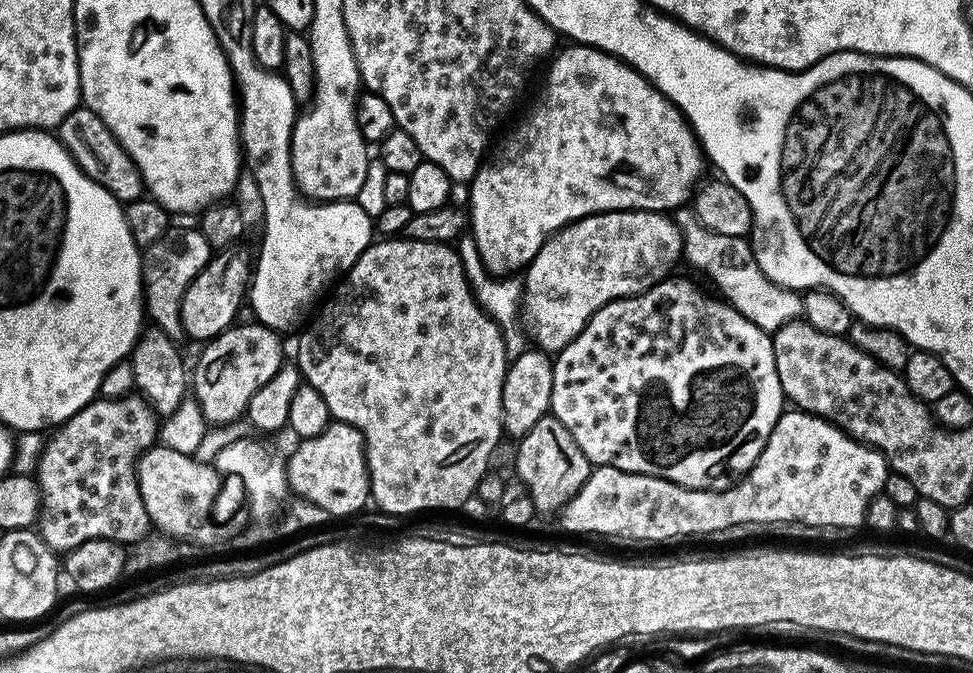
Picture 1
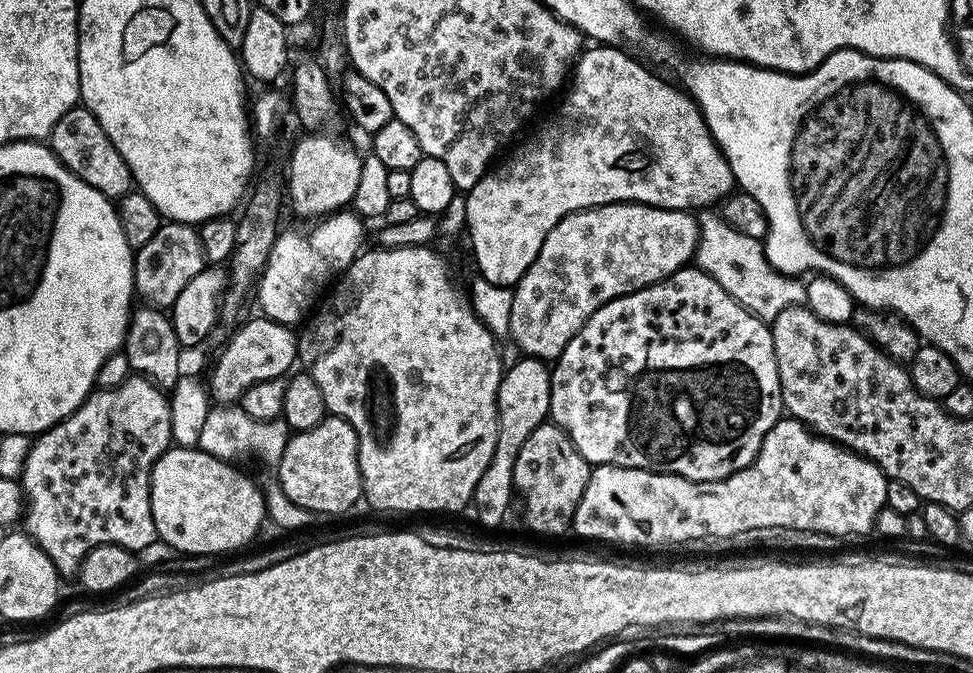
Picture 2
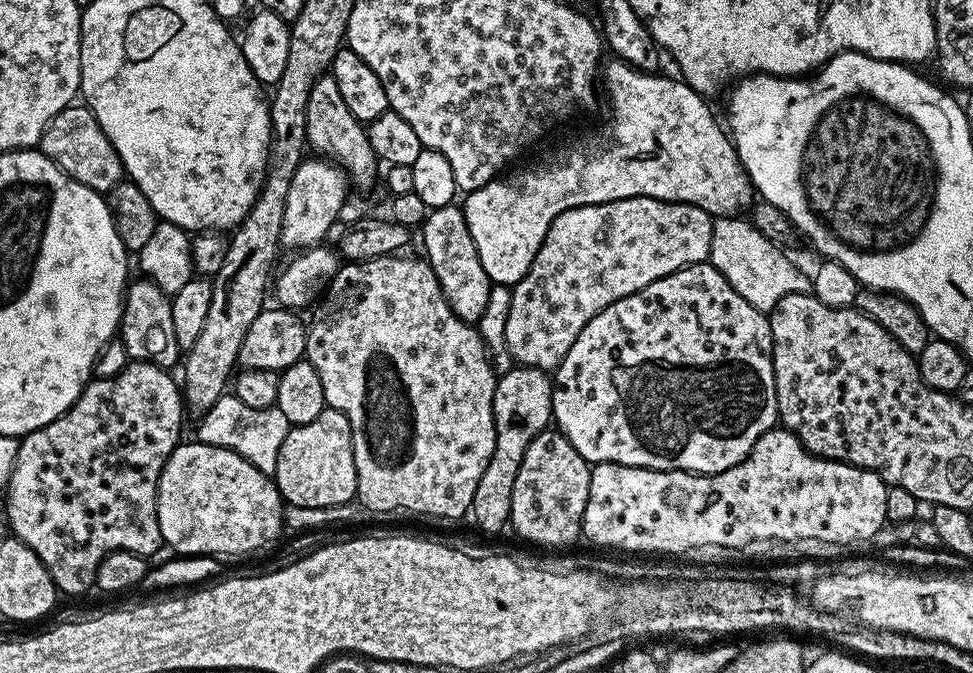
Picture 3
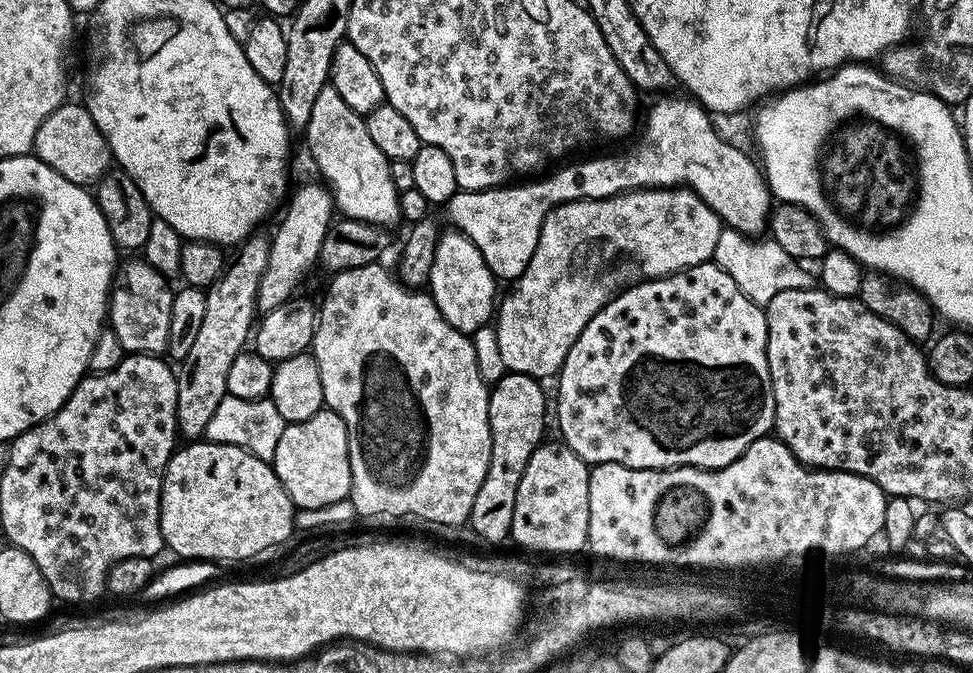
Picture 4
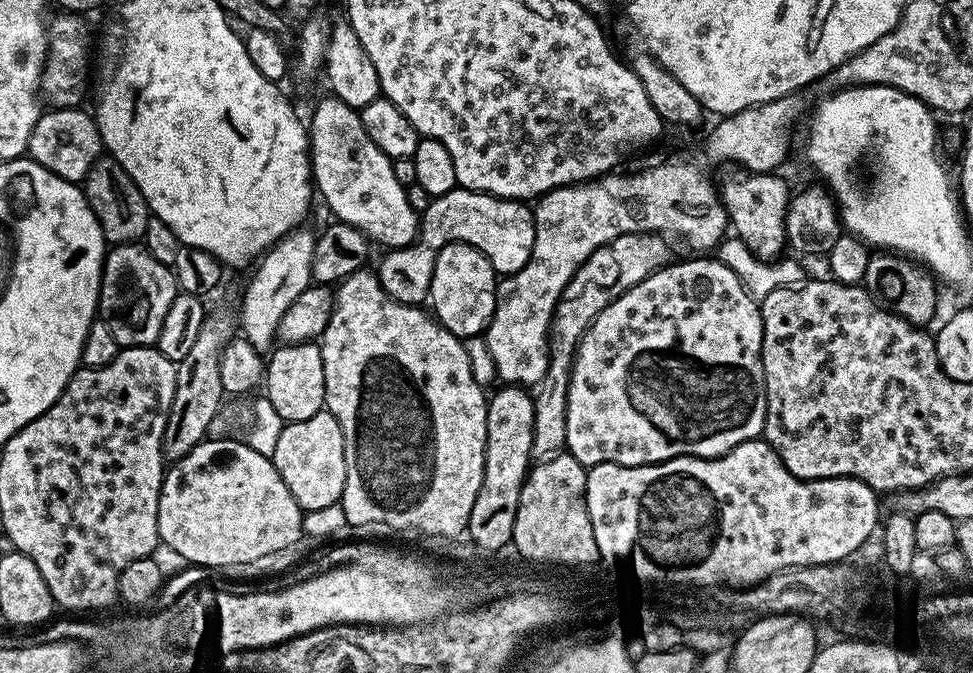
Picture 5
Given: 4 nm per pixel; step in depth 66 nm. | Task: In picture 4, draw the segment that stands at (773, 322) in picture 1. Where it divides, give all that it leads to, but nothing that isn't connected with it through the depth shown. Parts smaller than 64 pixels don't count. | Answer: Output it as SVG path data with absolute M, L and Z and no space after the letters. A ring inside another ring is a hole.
M725 227L718 238L718 246L714 246L712 260L719 268L726 270L734 282L738 282L738 290L746 294L755 304L767 306L770 298L782 290L802 288L809 283L807 267L793 261L782 246L774 242L759 244L759 239L751 236L743 236L738 230Z

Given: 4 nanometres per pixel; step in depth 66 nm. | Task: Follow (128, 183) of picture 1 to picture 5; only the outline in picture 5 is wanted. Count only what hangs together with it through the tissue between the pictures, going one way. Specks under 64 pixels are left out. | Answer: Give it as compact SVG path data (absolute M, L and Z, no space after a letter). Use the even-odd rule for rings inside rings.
M83 107L54 108L41 111L38 122L34 122L34 130L30 130L30 142L27 155L38 166L58 174L58 178L69 180L79 185L88 177L94 162L99 160L105 151L100 131L96 125L96 117L91 111L83 112Z

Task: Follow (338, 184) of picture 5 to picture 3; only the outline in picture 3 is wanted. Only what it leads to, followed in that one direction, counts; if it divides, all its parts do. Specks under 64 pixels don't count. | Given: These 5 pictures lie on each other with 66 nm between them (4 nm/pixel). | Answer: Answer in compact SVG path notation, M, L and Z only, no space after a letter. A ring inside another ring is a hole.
M330 74L320 76L312 83L310 102L306 102L306 134L311 151L339 164L355 187L356 184L360 188L371 186L378 161L368 141L368 133L361 120L346 110L346 101L338 91L338 82L334 82Z

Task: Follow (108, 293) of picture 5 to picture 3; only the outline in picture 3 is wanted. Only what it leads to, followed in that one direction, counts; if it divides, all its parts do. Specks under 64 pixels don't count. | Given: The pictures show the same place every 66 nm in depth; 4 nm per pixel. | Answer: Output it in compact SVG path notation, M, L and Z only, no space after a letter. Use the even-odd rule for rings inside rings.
M147 278L133 279L124 293L124 312L120 316L118 338L126 346L132 360L148 360L161 368L171 369L172 363L179 361L182 349L174 338L174 318L172 302L154 282Z

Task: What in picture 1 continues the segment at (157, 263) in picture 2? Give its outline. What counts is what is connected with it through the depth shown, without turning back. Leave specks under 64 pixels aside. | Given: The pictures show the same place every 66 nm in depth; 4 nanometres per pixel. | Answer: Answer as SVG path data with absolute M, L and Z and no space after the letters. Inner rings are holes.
M169 227L158 242L143 249L140 261L144 275L144 305L151 323L162 329L171 340L180 342L185 339L184 327L180 321L182 314L182 298L186 298L186 290L190 290L190 282L198 278L200 271L211 262L214 249L210 242L200 233L199 227Z

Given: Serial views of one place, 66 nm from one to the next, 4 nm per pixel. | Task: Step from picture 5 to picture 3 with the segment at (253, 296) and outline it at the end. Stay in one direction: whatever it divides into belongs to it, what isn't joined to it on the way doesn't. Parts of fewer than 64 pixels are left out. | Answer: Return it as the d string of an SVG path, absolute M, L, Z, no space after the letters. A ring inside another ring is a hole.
M306 158L290 178L290 194L286 194L286 214L282 214L281 245L285 249L307 250L320 240L339 218L342 204L350 197L350 180L339 164L327 158Z

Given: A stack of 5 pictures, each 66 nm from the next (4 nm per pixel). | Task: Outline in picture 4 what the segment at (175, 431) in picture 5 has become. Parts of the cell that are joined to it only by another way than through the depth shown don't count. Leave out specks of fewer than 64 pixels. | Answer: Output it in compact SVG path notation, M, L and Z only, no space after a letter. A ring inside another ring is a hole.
M253 234L247 240L242 241L231 253L230 259L224 265L224 273L214 282L206 292L206 314L202 317L202 327L198 329L198 335L194 337L194 343L190 345L190 354L186 354L184 360L179 361L176 372L176 385L178 386L178 406L176 407L176 430L185 441L192 442L204 436L206 426L222 402L228 395L226 386L226 374L230 374L230 366L234 366L234 358L238 358L245 351L250 337L254 332L254 321L258 316L256 299L258 298L258 286L262 282L262 274L266 274L266 262L270 258L270 240L267 235Z

